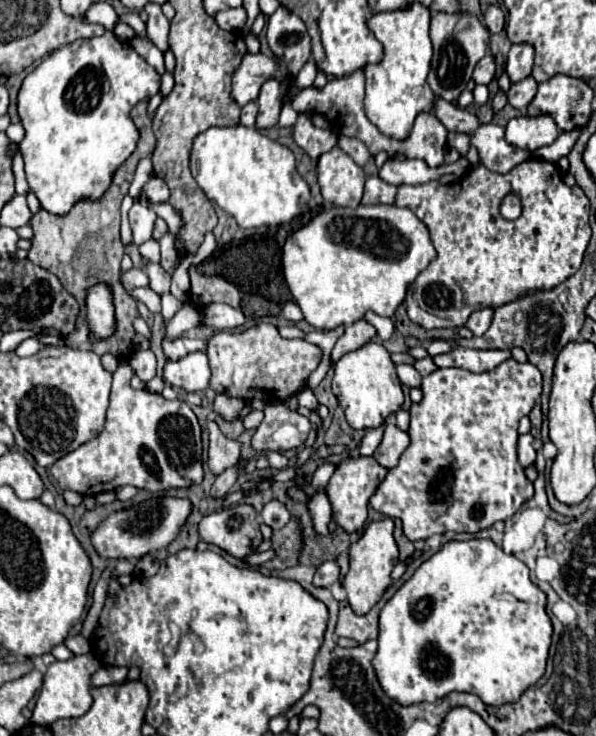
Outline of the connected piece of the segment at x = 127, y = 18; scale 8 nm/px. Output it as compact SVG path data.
M126 12L126 14L122 14L122 16L120 16L120 22L128 24L128 26L136 32L136 36L146 36L146 24L140 20L140 16L138 16L136 12Z

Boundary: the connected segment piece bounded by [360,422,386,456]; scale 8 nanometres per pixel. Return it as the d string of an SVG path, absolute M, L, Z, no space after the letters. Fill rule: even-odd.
M382 422L378 428L366 430L366 436L362 438L362 444L360 444L360 454L362 454L362 456L370 456L370 454L376 450L376 446L378 446L380 440L382 440L384 426L386 426L386 422Z

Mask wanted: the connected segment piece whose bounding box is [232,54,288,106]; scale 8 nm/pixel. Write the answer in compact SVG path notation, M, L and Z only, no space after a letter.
M246 54L240 68L232 78L232 98L244 106L258 98L258 92L266 80L280 80L288 84L288 76L282 76L278 64L264 54Z

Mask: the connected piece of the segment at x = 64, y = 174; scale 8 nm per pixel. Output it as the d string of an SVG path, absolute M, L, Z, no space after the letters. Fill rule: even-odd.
M114 32L58 48L24 78L18 92L18 116L26 134L18 146L24 158L28 186L44 210L50 214L66 214L80 198L100 198L104 194L112 174L134 152L138 142L138 130L130 118L130 110L138 102L158 94L158 90L158 72L130 42L120 42Z

